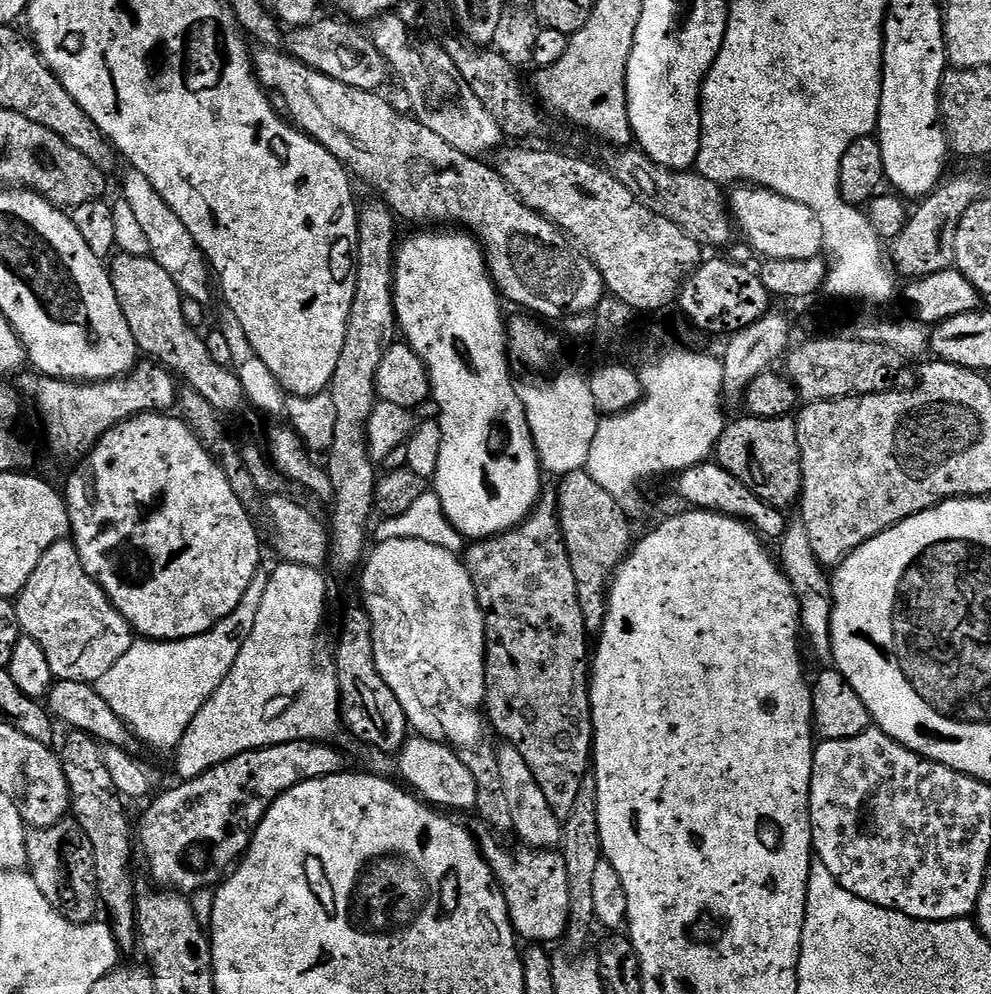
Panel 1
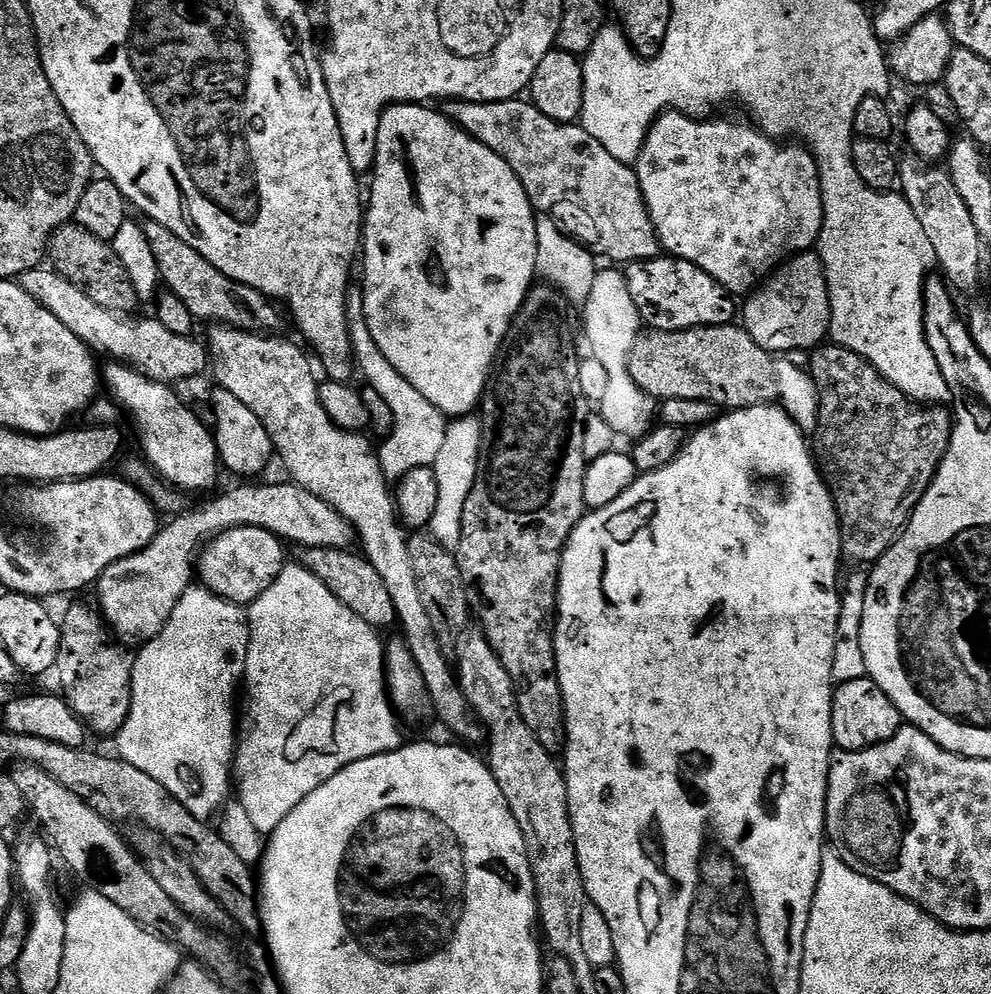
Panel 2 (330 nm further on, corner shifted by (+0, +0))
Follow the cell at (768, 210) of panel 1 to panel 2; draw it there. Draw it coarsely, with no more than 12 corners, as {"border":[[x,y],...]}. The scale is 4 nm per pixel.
{"border":[[668,110],[634,165],[661,249],[749,295],[820,239],[816,157]]}

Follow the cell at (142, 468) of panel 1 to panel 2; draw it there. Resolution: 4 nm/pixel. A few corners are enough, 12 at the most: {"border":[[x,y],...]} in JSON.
{"border":[[225,528],[199,549],[199,583],[251,605],[285,568],[280,537]]}

